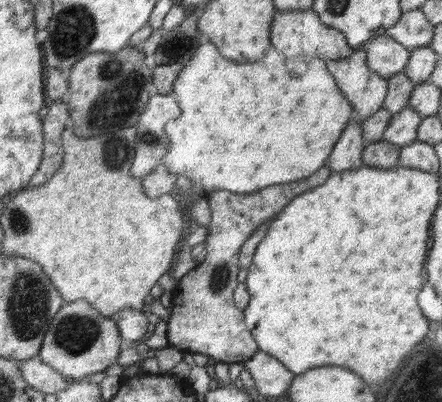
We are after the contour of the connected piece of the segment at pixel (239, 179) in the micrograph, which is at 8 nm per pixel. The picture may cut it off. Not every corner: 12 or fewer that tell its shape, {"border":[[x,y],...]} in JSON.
{"border":[[203,39],[163,164],[193,195],[311,177],[355,112],[327,63]]}

